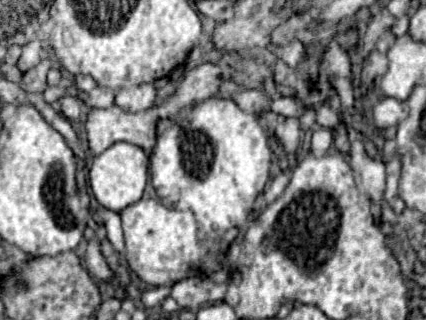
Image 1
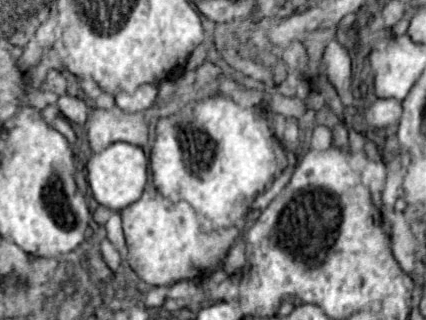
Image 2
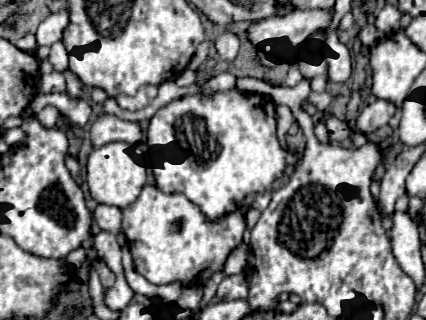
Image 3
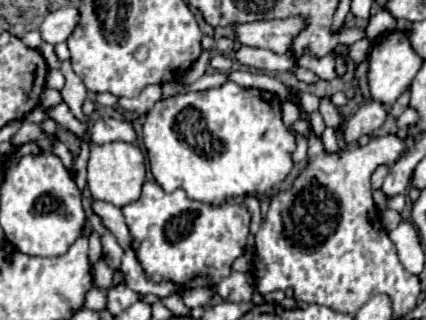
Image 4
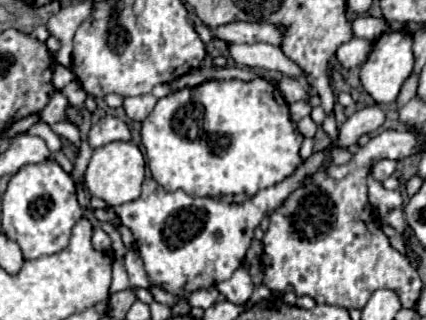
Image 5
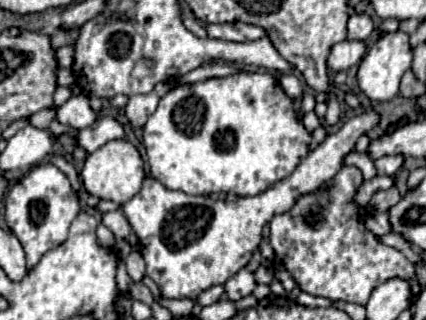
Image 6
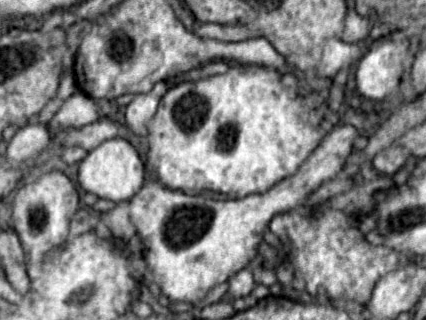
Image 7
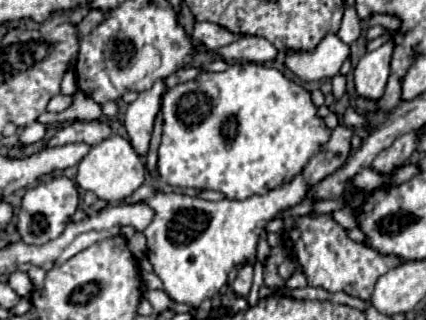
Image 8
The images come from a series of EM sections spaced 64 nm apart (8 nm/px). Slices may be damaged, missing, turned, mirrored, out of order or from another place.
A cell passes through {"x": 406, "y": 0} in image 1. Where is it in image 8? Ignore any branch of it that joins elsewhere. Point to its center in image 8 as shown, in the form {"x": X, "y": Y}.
{"x": 349, "y": 32}

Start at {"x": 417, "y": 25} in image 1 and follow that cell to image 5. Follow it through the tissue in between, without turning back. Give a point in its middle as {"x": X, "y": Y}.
{"x": 424, "y": 39}

